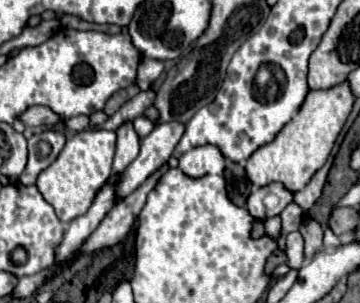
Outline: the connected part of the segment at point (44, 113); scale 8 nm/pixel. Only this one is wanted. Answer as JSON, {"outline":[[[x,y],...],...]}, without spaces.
{"outline":[[[28,107],[24,113],[20,113],[18,117],[24,125],[52,125],[62,121],[60,117],[56,117],[56,113],[52,113],[52,109],[44,109],[44,107]]]}

